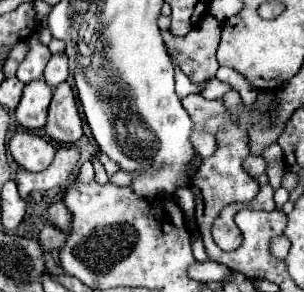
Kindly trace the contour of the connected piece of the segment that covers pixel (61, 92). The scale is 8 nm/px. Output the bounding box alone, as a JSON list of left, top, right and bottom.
[44,82,82,144]

